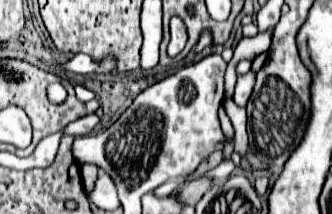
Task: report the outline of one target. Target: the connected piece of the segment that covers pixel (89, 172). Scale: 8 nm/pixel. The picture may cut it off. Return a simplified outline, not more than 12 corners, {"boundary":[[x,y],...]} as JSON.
{"boundary":[[92,164],[80,166],[84,190],[90,194],[98,176]]}

